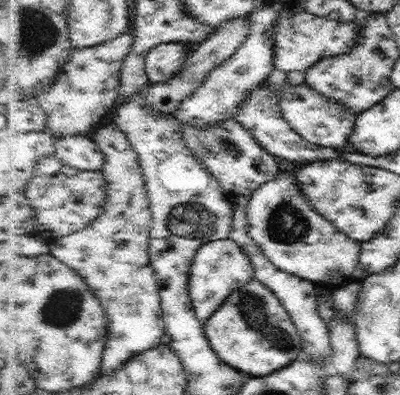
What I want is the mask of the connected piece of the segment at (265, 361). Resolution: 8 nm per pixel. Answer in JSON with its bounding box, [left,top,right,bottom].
[206,278,305,377]

